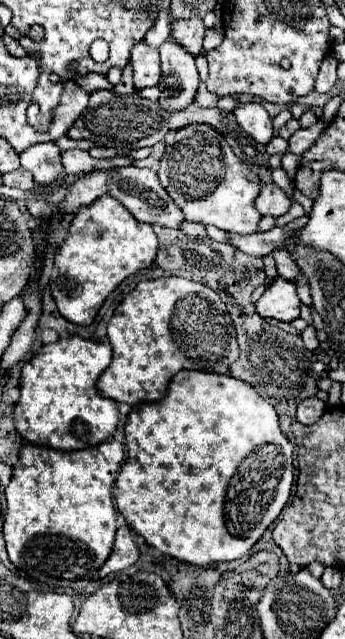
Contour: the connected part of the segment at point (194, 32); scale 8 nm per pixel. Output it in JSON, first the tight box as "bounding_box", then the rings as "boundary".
{"bounding_box":[172,19,204,57],"boundary":[[[188,19],[188,21],[172,21],[172,39],[184,47],[194,57],[202,51],[202,39],[204,39],[204,23],[202,19]]]}

